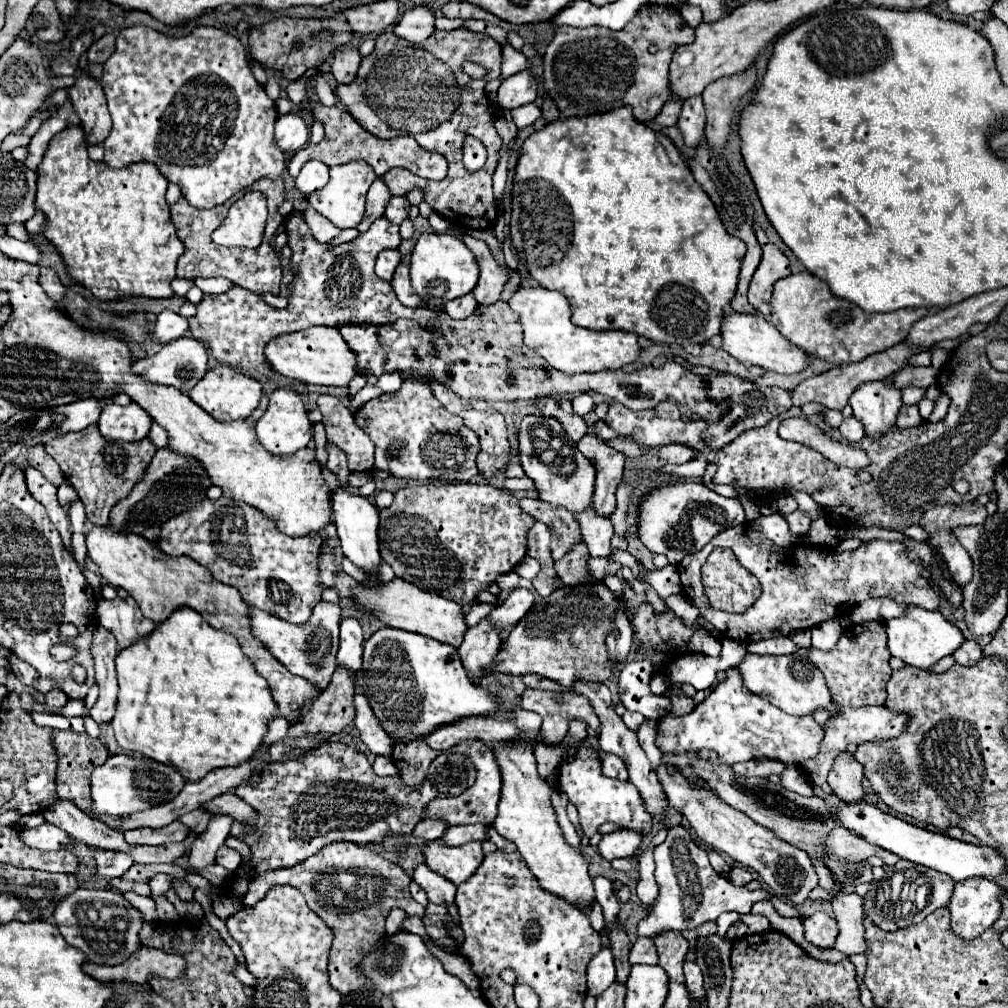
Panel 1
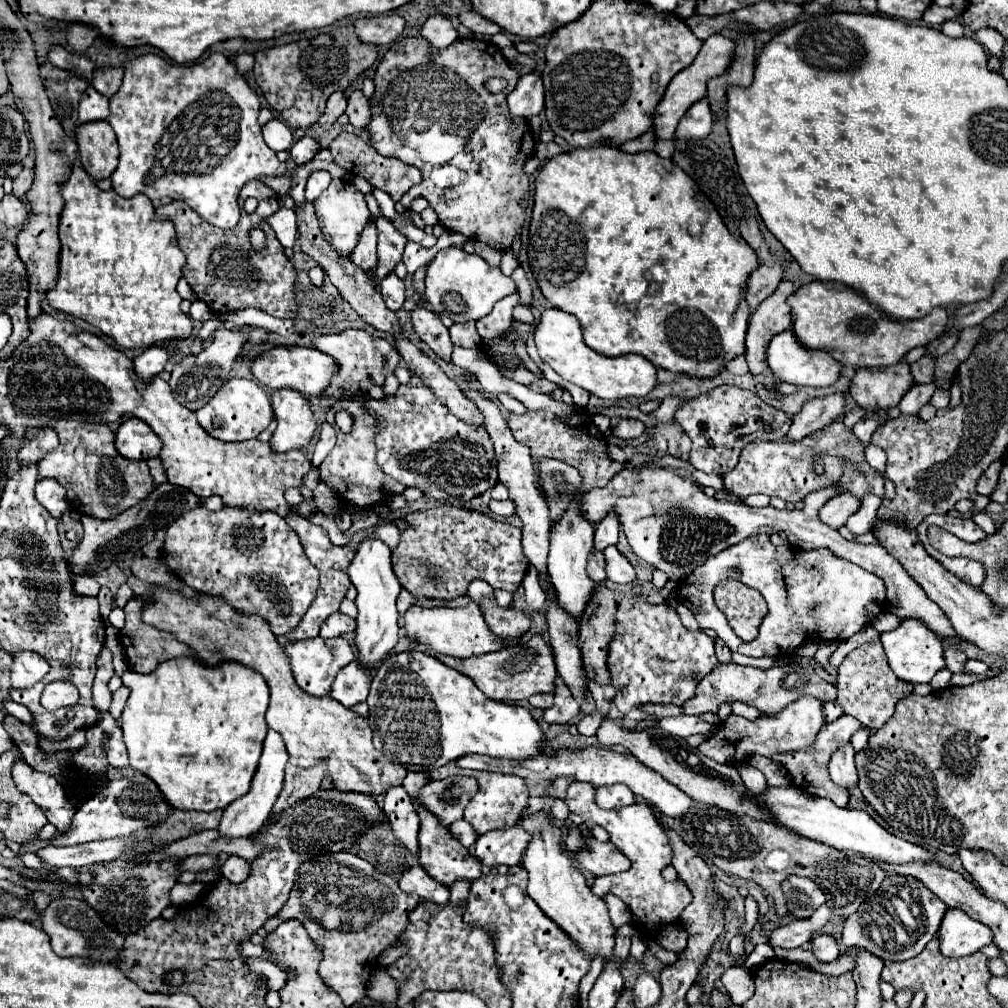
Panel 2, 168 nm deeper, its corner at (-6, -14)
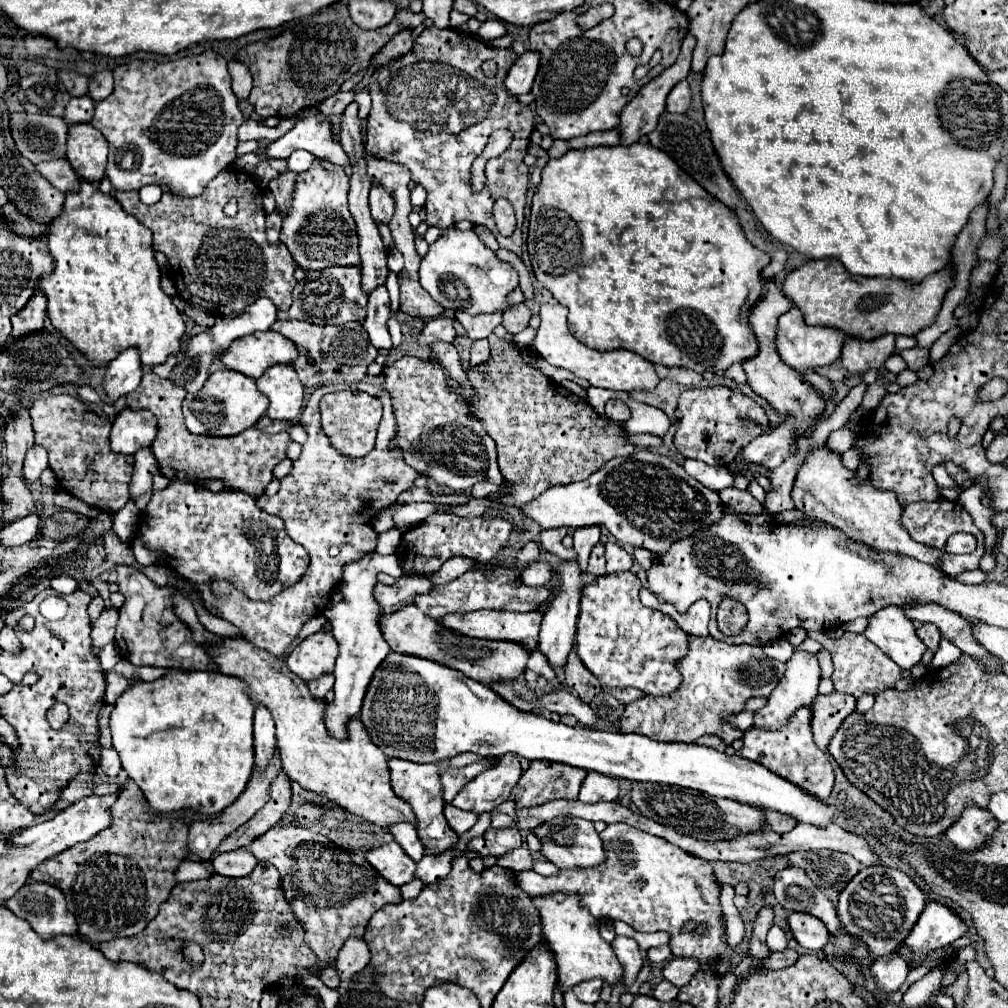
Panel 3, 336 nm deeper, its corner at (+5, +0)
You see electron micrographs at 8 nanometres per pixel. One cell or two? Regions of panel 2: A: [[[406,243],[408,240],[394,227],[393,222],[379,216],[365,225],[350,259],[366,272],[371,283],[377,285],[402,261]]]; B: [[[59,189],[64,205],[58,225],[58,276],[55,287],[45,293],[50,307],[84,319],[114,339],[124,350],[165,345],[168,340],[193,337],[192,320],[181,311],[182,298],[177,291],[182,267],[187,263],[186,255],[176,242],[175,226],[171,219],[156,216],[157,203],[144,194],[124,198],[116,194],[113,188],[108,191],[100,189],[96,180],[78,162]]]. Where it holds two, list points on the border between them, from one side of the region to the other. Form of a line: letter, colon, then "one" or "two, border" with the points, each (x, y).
A: two, border (376, 220), (377, 243), (375, 256), (377, 266), (365, 271)
B: one

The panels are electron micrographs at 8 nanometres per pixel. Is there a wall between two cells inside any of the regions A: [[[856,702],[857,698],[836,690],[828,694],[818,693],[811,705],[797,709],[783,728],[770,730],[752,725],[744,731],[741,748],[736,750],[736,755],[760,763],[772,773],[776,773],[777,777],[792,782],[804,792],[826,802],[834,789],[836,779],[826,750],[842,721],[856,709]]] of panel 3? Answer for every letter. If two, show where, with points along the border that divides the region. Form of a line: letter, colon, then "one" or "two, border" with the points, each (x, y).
A: two, border (808, 706), (811, 714), (810, 730), (813, 741), (819, 748), (825, 751)

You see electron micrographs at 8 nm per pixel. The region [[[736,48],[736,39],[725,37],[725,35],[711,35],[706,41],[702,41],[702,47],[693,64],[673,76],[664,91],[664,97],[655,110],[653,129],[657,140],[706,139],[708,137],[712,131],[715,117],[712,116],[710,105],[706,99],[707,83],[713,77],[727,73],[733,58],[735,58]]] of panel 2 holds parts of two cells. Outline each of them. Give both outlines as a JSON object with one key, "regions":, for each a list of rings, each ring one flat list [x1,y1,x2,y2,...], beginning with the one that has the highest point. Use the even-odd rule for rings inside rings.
{"regions":[[[711,35,706,41,702,41,702,47,693,64,673,76,672,81,664,91,664,97,655,110,653,129,657,140,675,139,674,134,681,122,681,118,691,108,691,105,706,98,708,94,707,83,710,79,727,73,727,70,731,67,733,58,735,58,736,48,736,39,725,37,725,35]],[[706,98,691,105,674,134,676,140,706,139,713,128,714,116]]]}

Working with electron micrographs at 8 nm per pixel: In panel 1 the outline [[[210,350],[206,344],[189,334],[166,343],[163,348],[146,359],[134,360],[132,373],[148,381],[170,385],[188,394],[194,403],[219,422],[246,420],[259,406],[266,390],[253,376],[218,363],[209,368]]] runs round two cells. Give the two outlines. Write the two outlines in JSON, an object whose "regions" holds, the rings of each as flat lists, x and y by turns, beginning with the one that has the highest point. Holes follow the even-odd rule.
{"regions":[[[189,334,166,343,163,348,153,355,147,356,146,359,134,360,132,373,138,374,141,378,146,378,148,381,170,385,179,389,179,391,188,394,201,378,208,373,210,350,206,344,198,339,194,339]],[[218,363,216,367,208,369,205,377,201,378,201,381,188,392,188,397,209,413,213,419,219,422,231,422,249,418,259,406,262,395,265,393,266,390,262,384,253,376]]]}

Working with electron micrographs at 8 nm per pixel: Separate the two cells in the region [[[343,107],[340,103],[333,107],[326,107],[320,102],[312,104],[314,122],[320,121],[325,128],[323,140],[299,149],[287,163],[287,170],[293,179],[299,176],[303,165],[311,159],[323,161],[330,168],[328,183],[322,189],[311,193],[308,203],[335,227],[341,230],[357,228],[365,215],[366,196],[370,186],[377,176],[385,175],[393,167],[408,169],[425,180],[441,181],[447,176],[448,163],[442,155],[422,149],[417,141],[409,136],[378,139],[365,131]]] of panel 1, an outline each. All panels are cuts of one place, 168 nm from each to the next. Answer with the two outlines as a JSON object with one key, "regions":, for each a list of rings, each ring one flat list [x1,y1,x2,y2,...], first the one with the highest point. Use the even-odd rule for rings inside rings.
{"regions":[[[320,102,311,105,312,118,314,122,320,121,323,124,325,134,322,141,313,145,306,145,294,153,290,162,287,163,290,177,296,179,303,165,311,159,323,161,329,168,351,163,351,161,365,161,366,165,370,165,370,168,377,176,385,175,393,167,408,169,411,173,425,180,441,181,447,176,448,163,442,155,422,149,417,141,409,136,400,136,387,140,378,139,372,133,365,131,343,107,340,103,335,104,333,107,326,107]],[[351,161,343,165,332,166,329,169,329,181,322,189,309,195,308,203,314,211,326,217,339,229,357,228,365,215,366,196,377,174,365,161]]]}

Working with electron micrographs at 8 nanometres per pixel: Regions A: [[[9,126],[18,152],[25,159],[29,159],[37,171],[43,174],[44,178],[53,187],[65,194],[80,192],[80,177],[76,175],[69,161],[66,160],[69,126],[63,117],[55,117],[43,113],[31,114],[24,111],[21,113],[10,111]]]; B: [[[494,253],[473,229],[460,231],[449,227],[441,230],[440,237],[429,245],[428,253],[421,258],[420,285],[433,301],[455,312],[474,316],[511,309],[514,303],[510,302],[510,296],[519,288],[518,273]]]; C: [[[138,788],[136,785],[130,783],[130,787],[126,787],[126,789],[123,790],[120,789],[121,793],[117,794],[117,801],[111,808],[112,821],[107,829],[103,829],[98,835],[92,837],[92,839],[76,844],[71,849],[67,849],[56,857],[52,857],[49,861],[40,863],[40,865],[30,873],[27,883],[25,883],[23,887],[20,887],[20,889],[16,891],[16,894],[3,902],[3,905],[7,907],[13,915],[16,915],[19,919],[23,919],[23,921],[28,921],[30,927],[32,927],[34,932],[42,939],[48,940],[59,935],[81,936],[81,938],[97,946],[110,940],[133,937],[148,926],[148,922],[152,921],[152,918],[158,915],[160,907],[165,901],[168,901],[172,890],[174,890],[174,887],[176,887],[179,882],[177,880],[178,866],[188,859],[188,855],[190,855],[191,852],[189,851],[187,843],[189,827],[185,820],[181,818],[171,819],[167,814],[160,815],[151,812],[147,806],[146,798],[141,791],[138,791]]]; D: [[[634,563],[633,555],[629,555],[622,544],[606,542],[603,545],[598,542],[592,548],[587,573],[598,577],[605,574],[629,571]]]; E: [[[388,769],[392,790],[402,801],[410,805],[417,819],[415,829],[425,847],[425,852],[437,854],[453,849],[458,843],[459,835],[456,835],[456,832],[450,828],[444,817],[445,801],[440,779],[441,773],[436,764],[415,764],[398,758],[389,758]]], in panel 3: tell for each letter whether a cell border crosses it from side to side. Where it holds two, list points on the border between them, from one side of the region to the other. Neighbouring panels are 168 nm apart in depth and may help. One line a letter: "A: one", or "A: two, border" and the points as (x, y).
A: two, border (65, 158), (45, 160), (35, 166)
B: one
C: two, border (28, 880), (48, 882), (63, 894), (67, 910), (75, 919), (79, 935)
D: two, border (605, 545), (604, 559), (607, 573)
E: one

